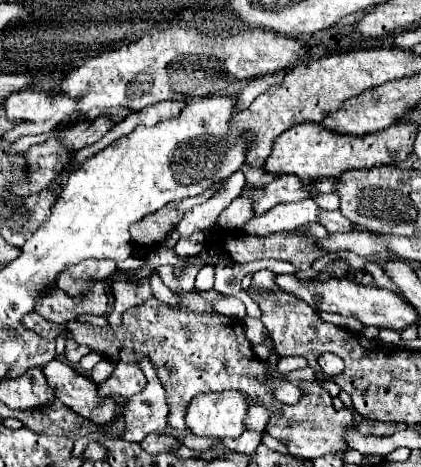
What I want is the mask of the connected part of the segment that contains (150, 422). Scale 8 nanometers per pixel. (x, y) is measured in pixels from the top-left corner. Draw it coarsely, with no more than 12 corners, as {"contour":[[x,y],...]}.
{"contour":[[151,361],[145,389],[125,401],[125,441],[163,435],[167,393]]}

